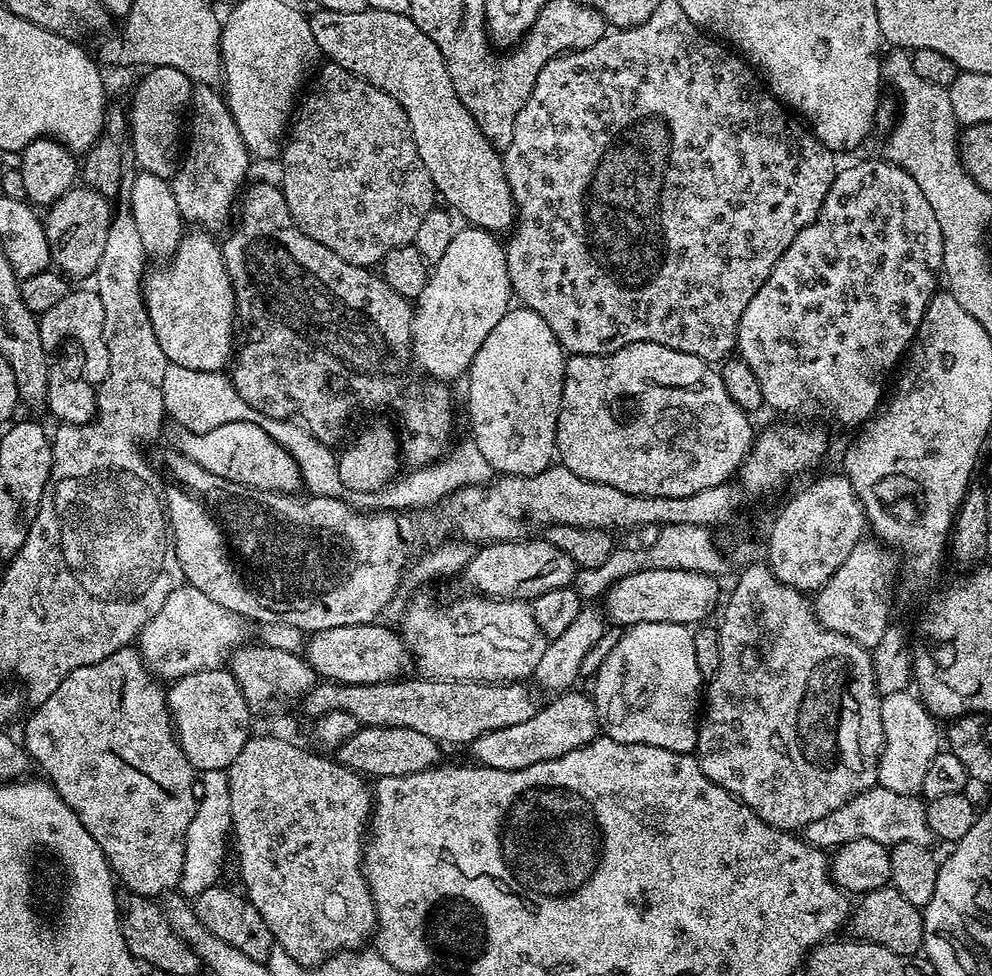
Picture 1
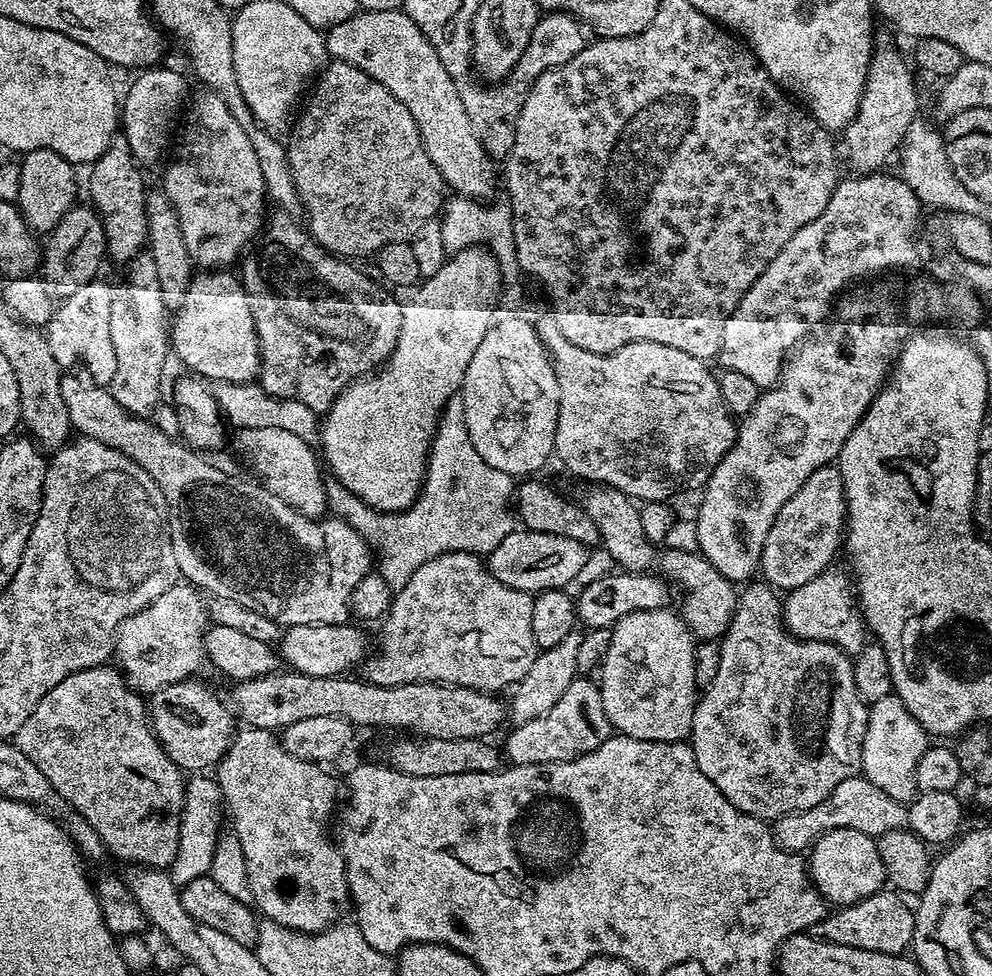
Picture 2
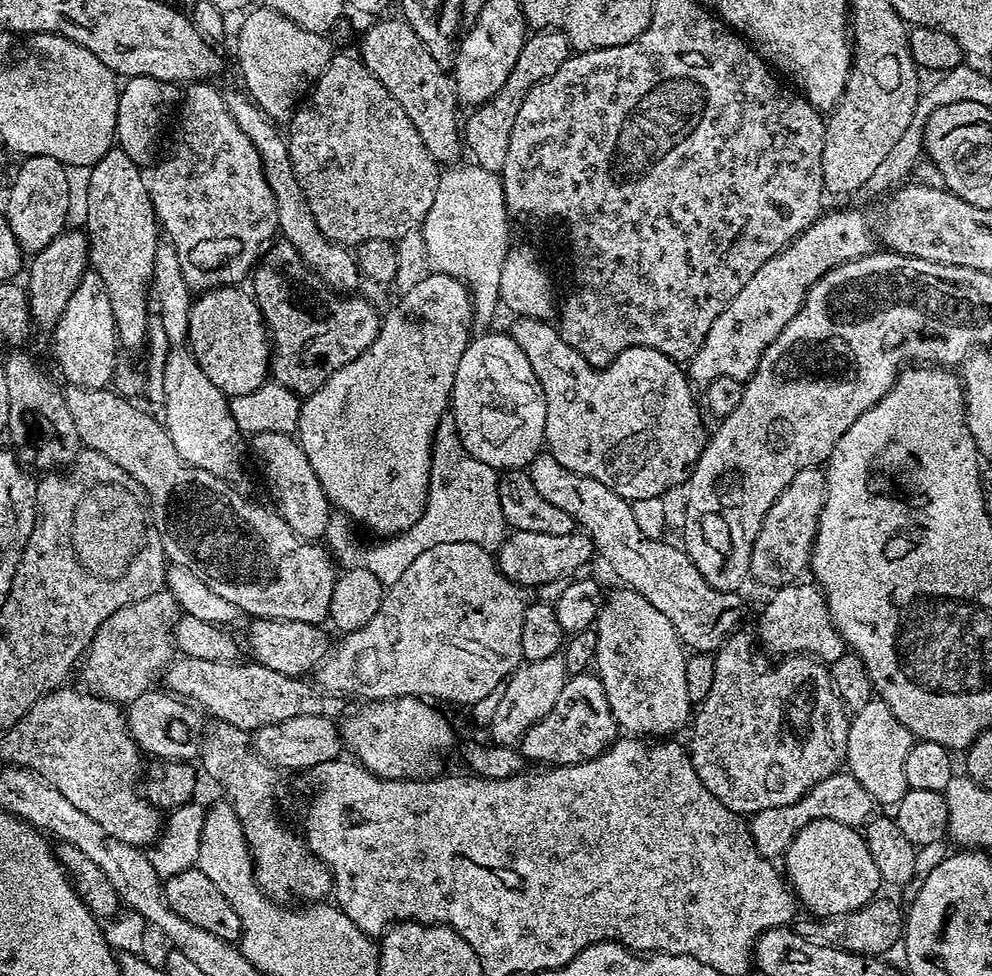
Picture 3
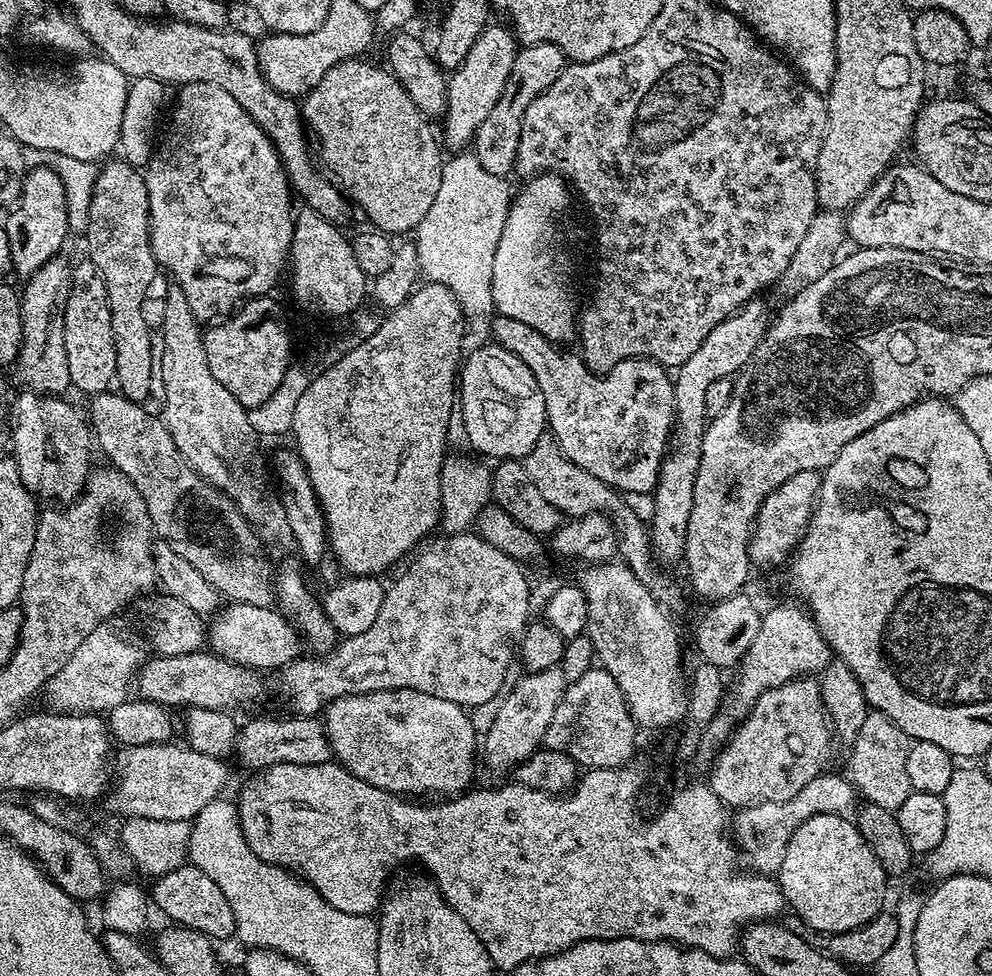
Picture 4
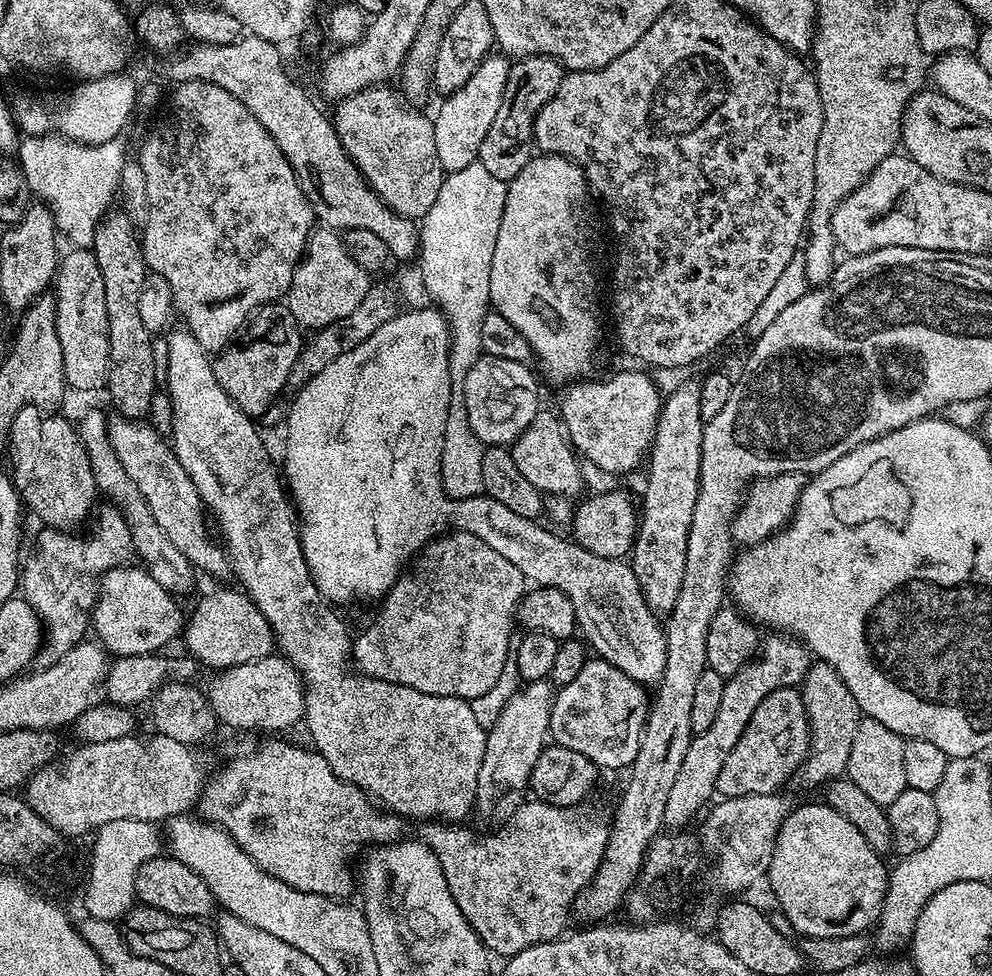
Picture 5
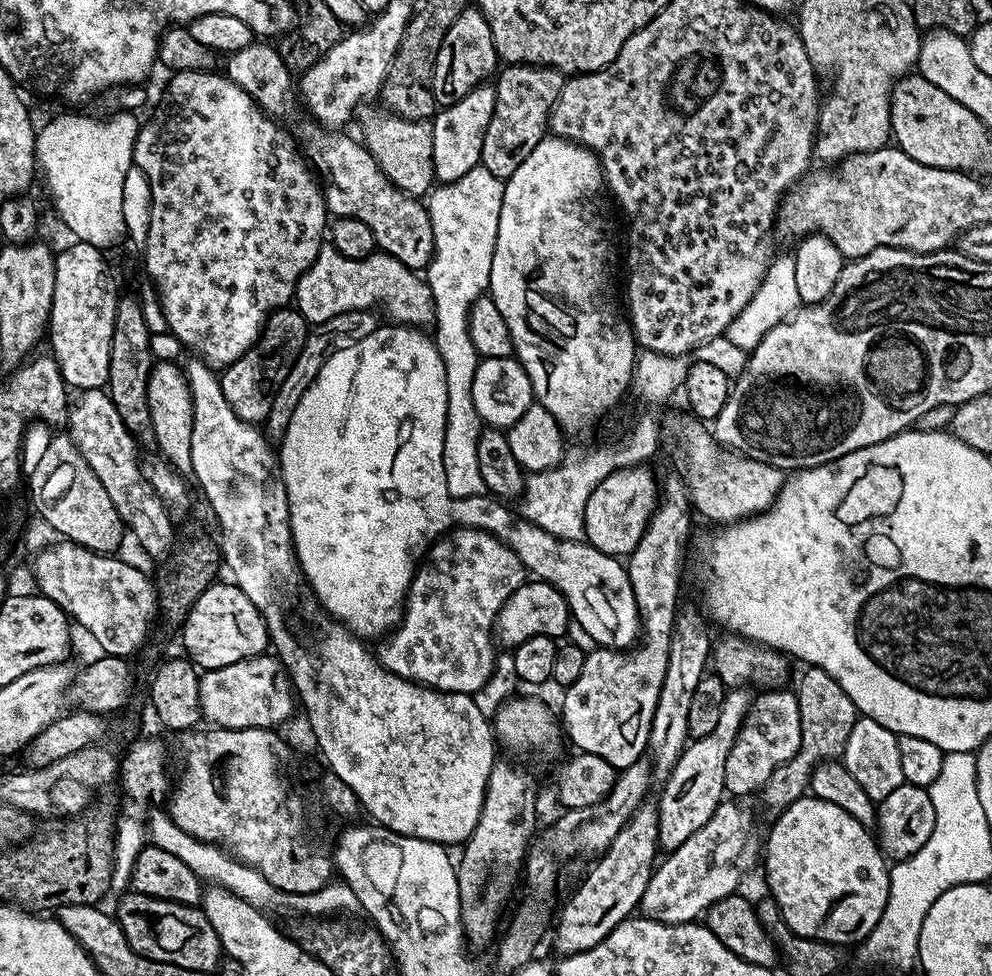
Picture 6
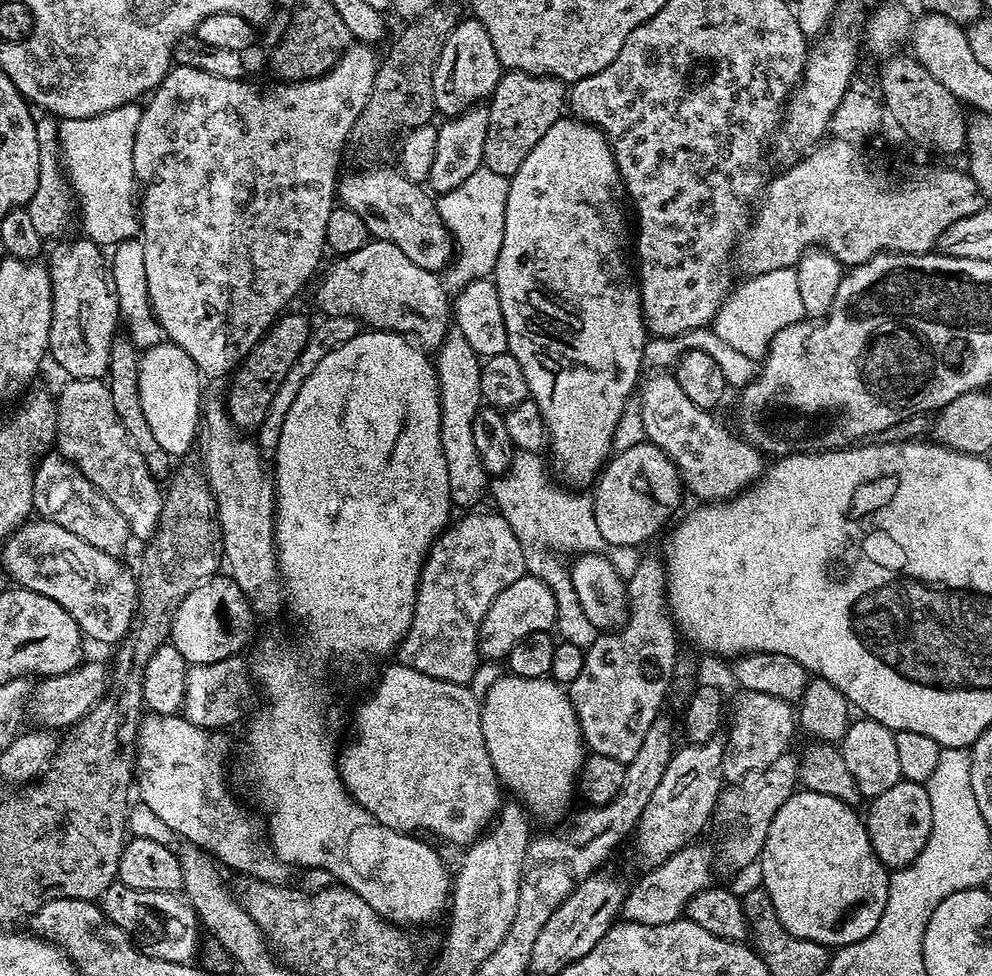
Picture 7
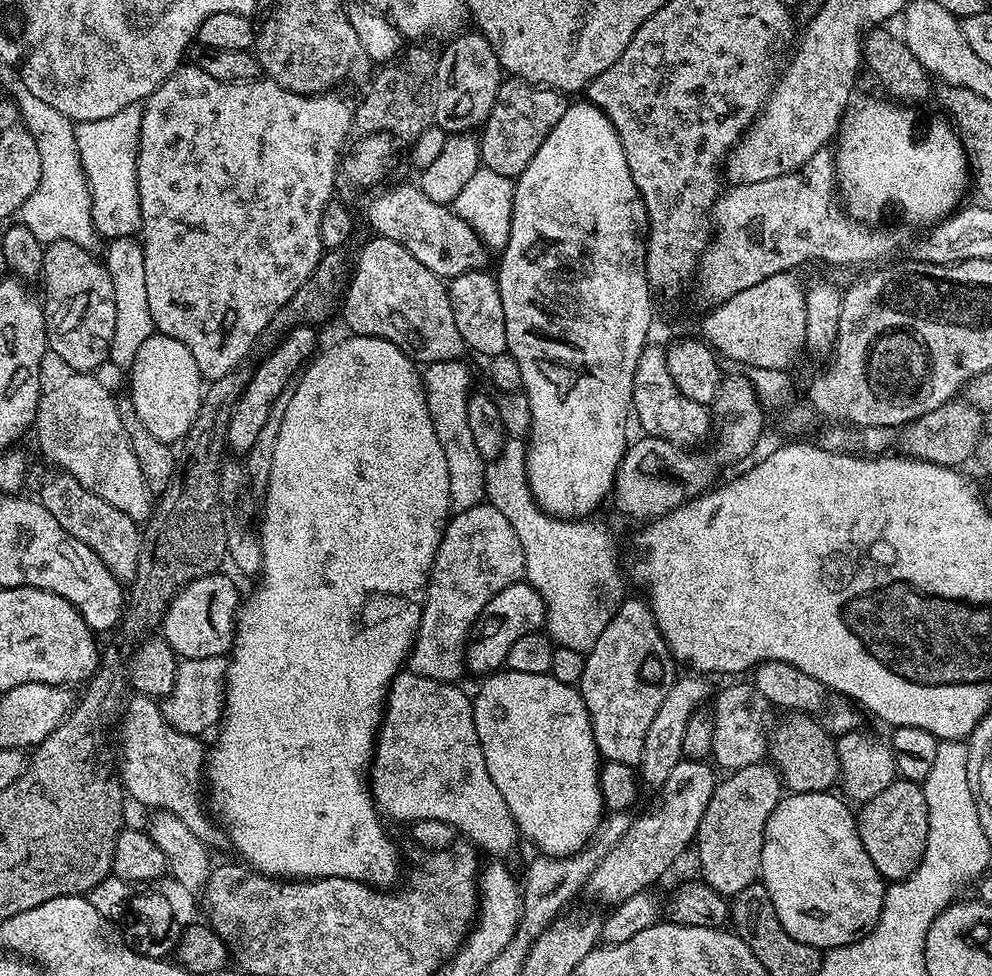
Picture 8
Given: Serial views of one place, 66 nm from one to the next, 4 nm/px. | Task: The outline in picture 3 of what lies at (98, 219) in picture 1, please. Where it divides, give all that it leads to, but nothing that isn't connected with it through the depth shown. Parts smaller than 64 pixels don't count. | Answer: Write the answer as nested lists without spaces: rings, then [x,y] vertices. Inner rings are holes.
[[[65,230],[58,238],[54,238],[54,242],[50,242],[50,246],[46,246],[31,257],[26,268],[26,276],[28,272],[26,291],[33,321],[39,327],[41,324],[42,327],[51,329],[59,324],[60,315],[66,310],[66,302],[70,302],[70,294],[74,294],[78,282],[84,277],[84,273],[89,271],[88,250],[88,238],[83,231]]]

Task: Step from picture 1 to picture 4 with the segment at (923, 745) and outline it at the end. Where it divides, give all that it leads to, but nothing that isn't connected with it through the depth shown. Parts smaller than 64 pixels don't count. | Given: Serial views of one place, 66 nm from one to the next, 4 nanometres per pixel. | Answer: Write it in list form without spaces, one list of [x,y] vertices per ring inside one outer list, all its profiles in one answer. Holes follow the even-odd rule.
[[[869,711],[866,722],[862,722],[862,730],[858,730],[856,741],[850,745],[852,757],[848,760],[850,779],[859,795],[869,804],[877,804],[883,808],[897,809],[906,802],[912,793],[910,778],[906,778],[906,754],[910,738],[890,718],[882,713]]]

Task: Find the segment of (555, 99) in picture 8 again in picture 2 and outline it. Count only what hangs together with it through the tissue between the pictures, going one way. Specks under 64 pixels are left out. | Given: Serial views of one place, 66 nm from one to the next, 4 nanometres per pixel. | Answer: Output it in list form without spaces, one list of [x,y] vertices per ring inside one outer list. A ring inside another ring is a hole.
[[[549,12],[541,15],[536,29],[530,34],[530,42],[518,58],[514,70],[505,80],[492,83],[475,82],[476,84],[457,83],[456,89],[466,106],[466,114],[470,118],[470,126],[474,126],[474,134],[478,134],[478,142],[486,150],[486,154],[493,161],[507,161],[510,150],[514,146],[514,130],[518,122],[518,114],[526,102],[526,94],[552,68],[562,66],[574,58],[586,43],[585,29],[575,16],[569,16],[567,12]]]

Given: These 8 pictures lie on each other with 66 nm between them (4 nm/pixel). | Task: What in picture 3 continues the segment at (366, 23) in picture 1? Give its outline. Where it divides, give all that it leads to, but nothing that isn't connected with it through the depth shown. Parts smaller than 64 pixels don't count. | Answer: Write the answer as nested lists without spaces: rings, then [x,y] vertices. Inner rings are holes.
[[[388,19],[369,23],[372,25],[360,40],[359,59],[390,90],[390,94],[398,98],[435,160],[444,166],[455,165],[459,161],[456,159],[460,156],[460,148],[462,152],[462,120],[456,117],[458,101],[453,77],[444,73],[445,65],[431,56],[407,20]]]

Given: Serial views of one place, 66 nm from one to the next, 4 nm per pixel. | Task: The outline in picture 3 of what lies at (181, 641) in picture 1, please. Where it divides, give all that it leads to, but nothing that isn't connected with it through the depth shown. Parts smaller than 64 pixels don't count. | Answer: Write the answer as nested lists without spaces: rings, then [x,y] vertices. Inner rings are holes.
[[[167,590],[150,594],[110,614],[83,657],[83,687],[121,706],[149,691],[174,659],[174,633],[181,615],[179,602]]]

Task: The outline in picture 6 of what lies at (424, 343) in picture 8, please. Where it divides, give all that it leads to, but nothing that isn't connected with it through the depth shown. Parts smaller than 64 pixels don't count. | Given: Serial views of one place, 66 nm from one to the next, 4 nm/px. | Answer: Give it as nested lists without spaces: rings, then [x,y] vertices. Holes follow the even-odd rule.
[[[331,246],[321,247],[318,258],[300,276],[294,297],[296,311],[301,312],[312,326],[350,311],[375,309],[375,304],[380,304],[392,324],[428,326],[436,319],[427,279],[398,262],[398,258],[379,250],[364,260],[355,260],[346,258]]]

